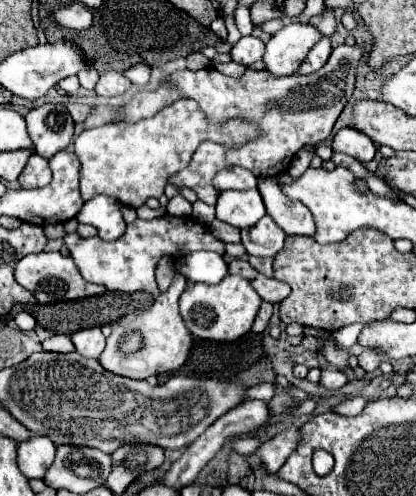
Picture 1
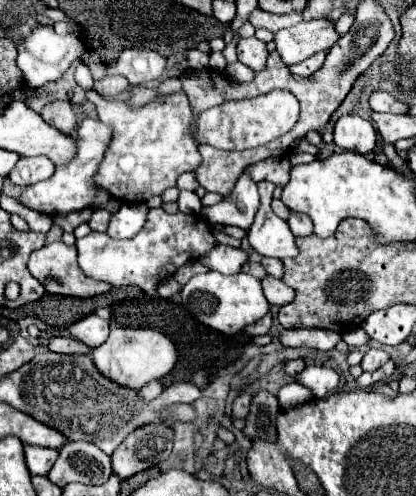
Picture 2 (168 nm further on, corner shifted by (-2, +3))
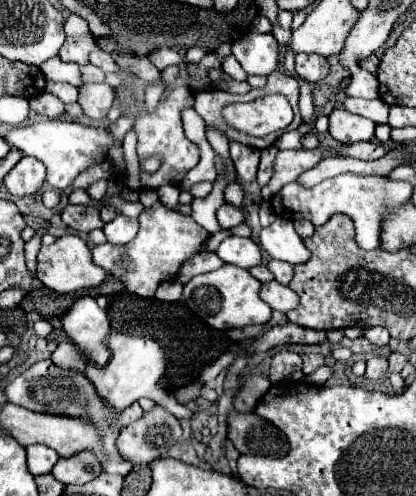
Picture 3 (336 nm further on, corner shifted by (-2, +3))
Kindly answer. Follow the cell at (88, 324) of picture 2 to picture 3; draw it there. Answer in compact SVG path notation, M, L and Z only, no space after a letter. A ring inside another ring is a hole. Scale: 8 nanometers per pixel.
M84 296L74 302L74 306L62 316L62 326L74 344L82 348L88 361L104 366L110 359L106 346L106 334L110 330L110 320L96 300Z

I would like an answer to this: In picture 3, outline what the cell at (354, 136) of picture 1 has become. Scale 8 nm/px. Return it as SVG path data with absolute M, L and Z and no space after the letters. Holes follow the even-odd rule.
M336 108L330 114L330 134L340 144L356 144L356 142L370 142L374 140L376 124L368 118L352 114L348 110Z

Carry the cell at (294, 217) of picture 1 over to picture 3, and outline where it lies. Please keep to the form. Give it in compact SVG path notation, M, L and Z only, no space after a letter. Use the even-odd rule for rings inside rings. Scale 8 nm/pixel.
M304 218L302 220L294 220L294 228L296 228L300 238L308 238L308 236L314 234L314 224L310 220L304 220Z

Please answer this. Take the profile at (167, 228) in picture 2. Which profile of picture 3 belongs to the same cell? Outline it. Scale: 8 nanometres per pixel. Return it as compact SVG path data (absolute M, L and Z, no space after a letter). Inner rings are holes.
M156 204L154 208L148 208L142 212L140 220L140 232L138 236L128 244L98 244L92 248L92 262L100 268L104 268L108 274L122 280L130 292L142 298L152 298L158 284L166 280L174 280L180 266L194 254L202 250L202 246L208 240L208 232L198 226L192 216L184 216L180 212L168 210L162 204Z

